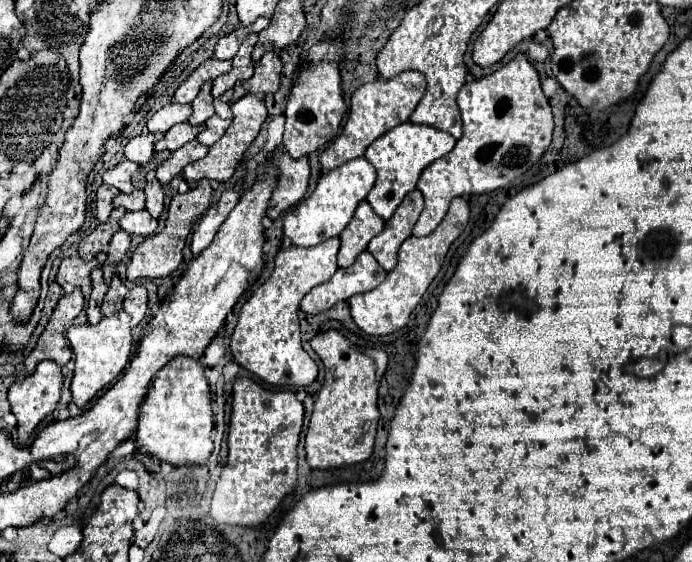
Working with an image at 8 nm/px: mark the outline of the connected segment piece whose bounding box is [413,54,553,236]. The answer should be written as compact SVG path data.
M517 54L509 64L505 64L491 76L465 84L457 94L457 104L459 104L461 118L463 118L463 136L457 140L451 154L435 160L421 174L417 188L423 192L425 208L413 228L413 236L431 234L439 226L443 216L447 214L449 202L455 196L485 194L485 192L493 192L513 182L517 176L525 174L543 156L543 152L551 144L551 138L553 138L551 106L541 90L537 70L533 68L533 64L527 60L525 54Z

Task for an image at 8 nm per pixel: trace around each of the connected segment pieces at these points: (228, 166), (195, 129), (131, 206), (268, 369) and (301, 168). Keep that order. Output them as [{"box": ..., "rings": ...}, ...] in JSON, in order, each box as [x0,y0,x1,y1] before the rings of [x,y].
[{"box":[183,94,267,188],"rings":[[[247,94],[247,96],[239,98],[237,102],[233,102],[233,104],[231,104],[231,110],[233,110],[233,122],[231,122],[231,126],[227,128],[227,132],[223,134],[223,138],[217,140],[217,142],[209,148],[209,154],[207,154],[203,160],[197,160],[197,162],[185,166],[183,178],[187,180],[189,188],[197,188],[199,180],[203,180],[203,178],[207,178],[207,180],[217,180],[217,182],[227,182],[227,180],[233,176],[233,172],[235,172],[239,160],[243,158],[243,152],[245,152],[245,150],[249,148],[249,144],[257,138],[257,134],[259,134],[259,130],[261,130],[261,124],[263,124],[265,118],[267,118],[267,108],[265,108],[265,104],[263,104],[257,96],[253,96],[253,94]]]},{"box":[155,122,203,150],"rings":[[[183,122],[183,124],[175,124],[173,128],[169,128],[163,136],[163,140],[159,140],[155,144],[155,150],[177,150],[181,148],[183,144],[187,144],[189,140],[195,140],[197,134],[203,130],[203,126],[191,126],[189,122]]]},{"box":[113,190,145,210],"rings":[[[133,190],[131,194],[119,194],[113,198],[113,206],[123,206],[127,210],[141,210],[145,208],[145,194],[143,190]]]},{"box":[231,238,339,386],"rings":[[[329,238],[311,248],[289,246],[275,256],[275,270],[241,306],[239,322],[231,336],[231,354],[237,364],[273,386],[309,386],[317,378],[317,362],[303,350],[299,332],[299,302],[317,284],[337,272],[339,238]]]},{"box":[267,148,309,220],"rings":[[[277,148],[273,152],[271,162],[281,170],[279,184],[273,190],[273,196],[271,196],[269,208],[267,208],[267,216],[271,220],[275,220],[281,212],[285,212],[287,208],[295,206],[297,202],[301,202],[305,198],[307,186],[309,186],[309,162],[307,162],[307,158],[293,160],[281,148]]]}]

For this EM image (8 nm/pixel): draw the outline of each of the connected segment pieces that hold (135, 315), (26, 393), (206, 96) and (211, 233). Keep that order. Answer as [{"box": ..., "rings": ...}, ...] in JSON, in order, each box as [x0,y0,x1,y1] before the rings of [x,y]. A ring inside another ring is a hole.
[{"box":[123,284,147,326],"rings":[[[137,284],[135,288],[131,288],[129,298],[123,300],[123,310],[129,312],[131,326],[137,326],[141,322],[141,318],[147,312],[147,290],[145,290],[145,286]]]},{"box":[9,360,63,444],"rings":[[[43,360],[31,376],[27,376],[23,382],[11,384],[9,402],[11,402],[11,412],[17,416],[17,432],[19,432],[17,440],[19,440],[19,444],[25,444],[27,438],[37,428],[37,424],[57,408],[61,386],[63,386],[63,374],[61,374],[61,368],[53,360]]]},{"box":[189,82,213,124],"rings":[[[211,82],[203,84],[199,96],[193,100],[193,114],[189,118],[191,124],[203,124],[213,114],[213,96],[211,96]]]},{"box":[191,188,243,256],"rings":[[[234,188],[228,189],[227,192],[221,196],[221,200],[217,202],[217,206],[211,206],[211,208],[205,212],[205,216],[201,218],[199,226],[195,228],[195,232],[193,232],[193,236],[191,236],[191,252],[193,252],[193,256],[197,256],[201,250],[205,250],[205,248],[213,242],[219,226],[221,226],[223,220],[229,216],[229,212],[233,210],[235,202],[239,200],[239,196],[242,196],[243,193],[243,188],[238,191]]]}]

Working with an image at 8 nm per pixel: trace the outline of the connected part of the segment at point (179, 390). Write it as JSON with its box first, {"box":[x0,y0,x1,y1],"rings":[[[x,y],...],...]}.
{"box":[135,356,213,466],"rings":[[[175,356],[163,370],[157,372],[139,414],[135,442],[139,450],[173,466],[205,464],[213,452],[213,410],[209,382],[203,374],[203,364],[195,358]]]}

